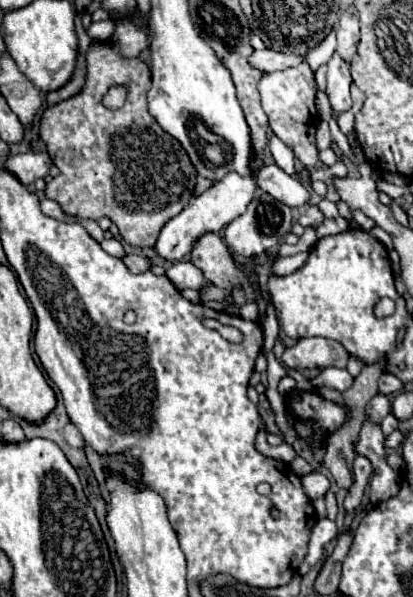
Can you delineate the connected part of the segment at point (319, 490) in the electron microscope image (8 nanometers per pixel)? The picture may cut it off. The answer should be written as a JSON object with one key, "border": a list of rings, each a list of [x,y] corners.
{"border":[[[313,471],[305,477],[301,477],[301,481],[303,481],[303,489],[305,489],[305,493],[309,495],[311,501],[323,497],[329,491],[329,479],[319,471]]]}

